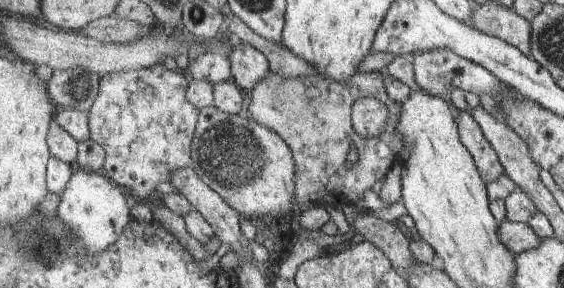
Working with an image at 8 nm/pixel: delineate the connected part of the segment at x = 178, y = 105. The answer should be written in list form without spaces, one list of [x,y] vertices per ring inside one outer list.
[[[164,63],[148,68],[111,72],[101,77],[98,98],[88,113],[92,137],[108,153],[104,165],[106,175],[140,201],[149,202],[158,196],[155,187],[159,183],[169,182],[173,171],[192,163],[192,143],[198,129],[200,108],[186,98],[190,80],[186,72],[173,71]]]

